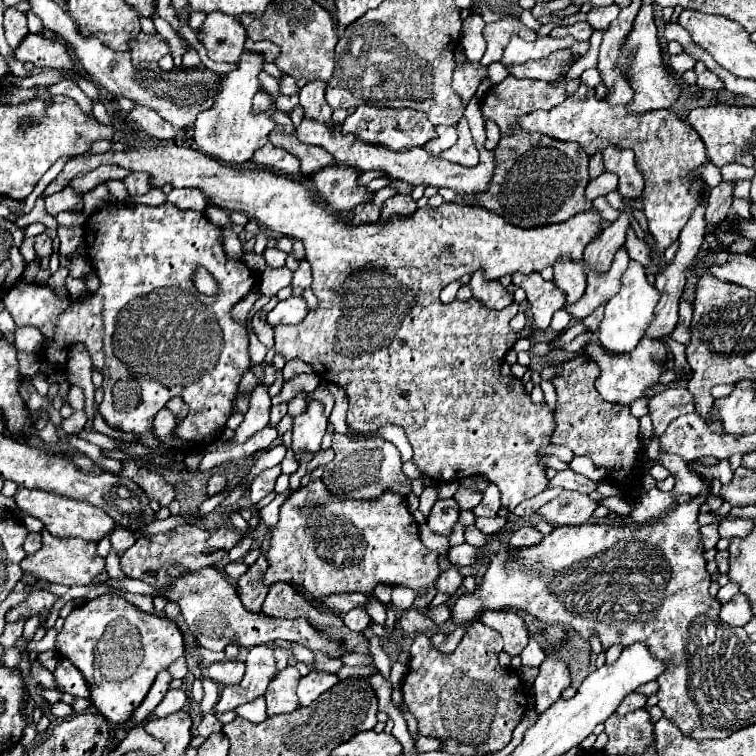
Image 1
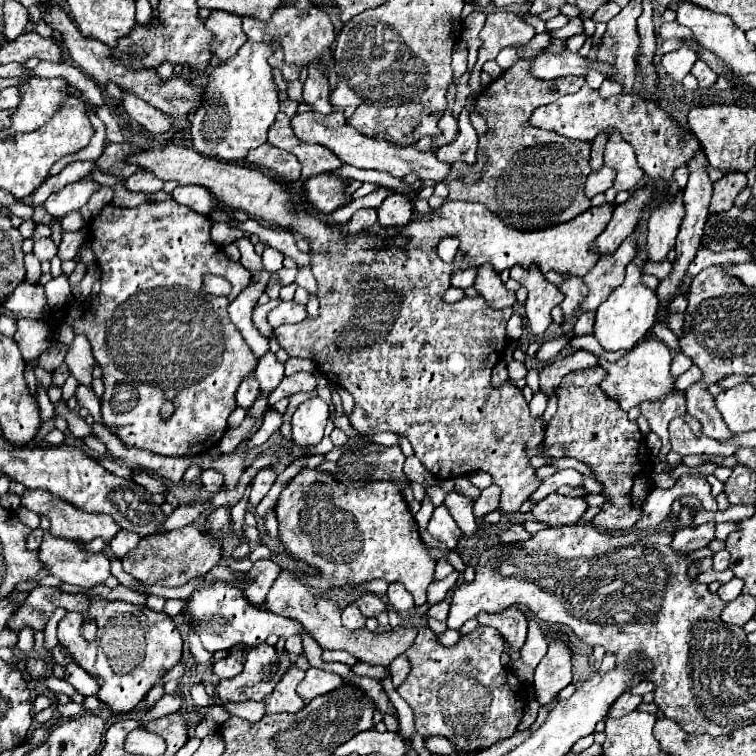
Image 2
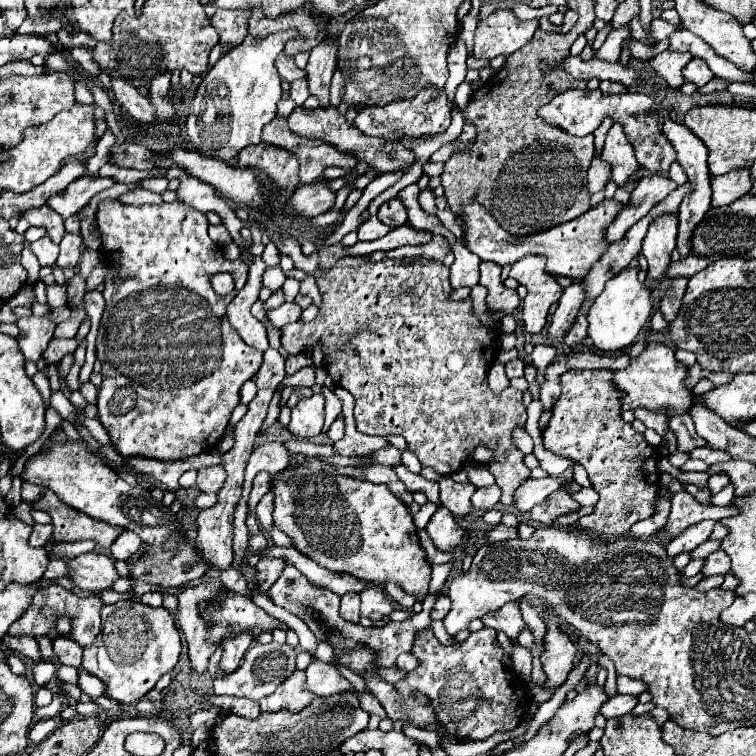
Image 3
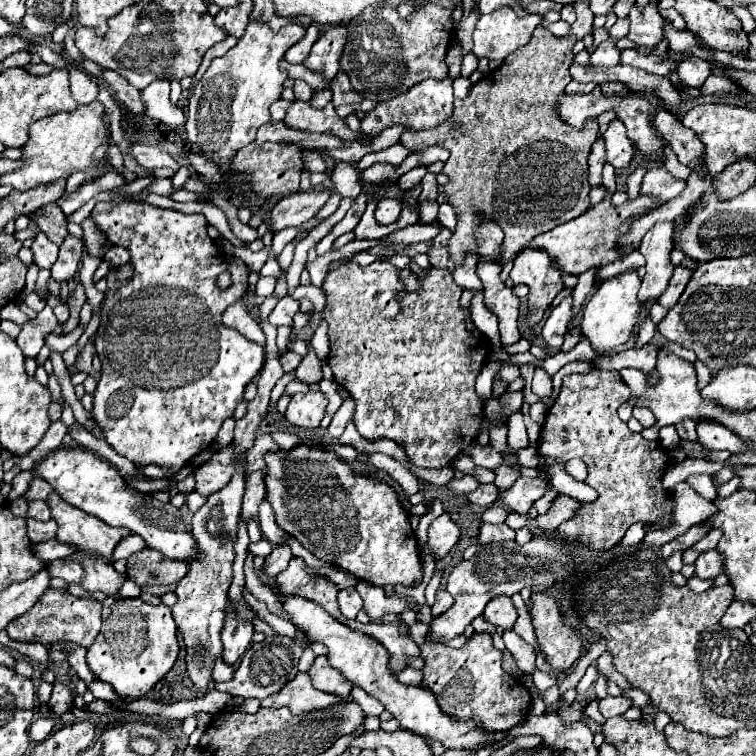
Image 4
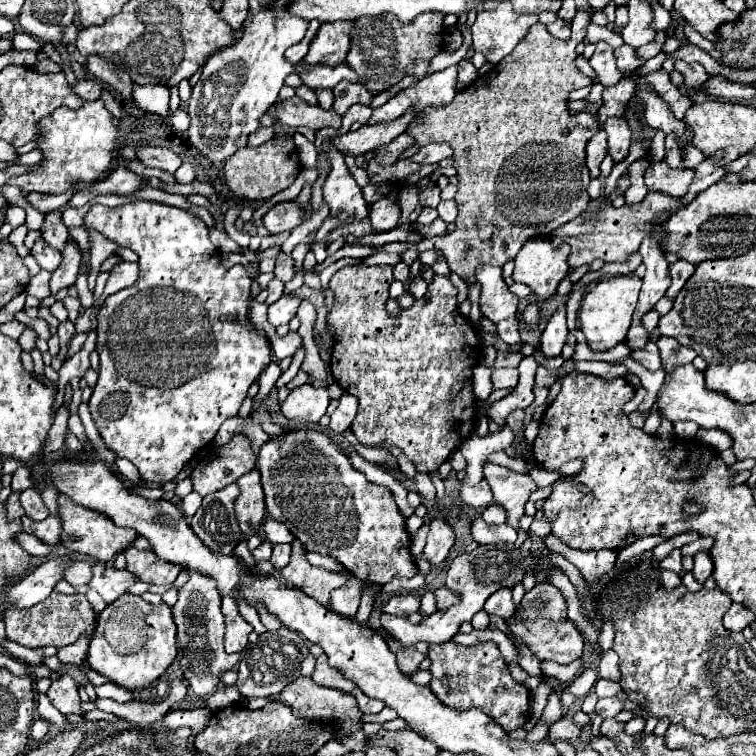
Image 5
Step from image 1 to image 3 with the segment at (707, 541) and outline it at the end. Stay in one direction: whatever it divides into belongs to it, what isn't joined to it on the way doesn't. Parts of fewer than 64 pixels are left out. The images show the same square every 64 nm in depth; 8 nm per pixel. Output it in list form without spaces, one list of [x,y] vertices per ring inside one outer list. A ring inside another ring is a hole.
[[[704,520],[698,524],[686,528],[680,536],[676,536],[674,540],[670,540],[668,544],[668,556],[676,556],[680,552],[692,552],[698,544],[706,542],[710,532],[713,531],[715,521]]]

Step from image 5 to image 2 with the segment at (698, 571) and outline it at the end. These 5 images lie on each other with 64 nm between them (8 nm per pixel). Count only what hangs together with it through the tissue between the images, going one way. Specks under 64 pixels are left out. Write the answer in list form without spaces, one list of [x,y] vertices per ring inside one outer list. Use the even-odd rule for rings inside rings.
[[[720,550],[720,552],[716,552],[714,556],[712,556],[712,570],[726,570],[728,568],[728,564],[730,564],[730,556],[728,556],[728,552],[726,550]]]

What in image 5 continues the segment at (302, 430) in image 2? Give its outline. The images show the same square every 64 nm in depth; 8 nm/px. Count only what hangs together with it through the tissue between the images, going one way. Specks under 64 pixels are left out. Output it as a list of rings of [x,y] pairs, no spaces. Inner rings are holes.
[[[302,384],[290,390],[288,398],[282,402],[282,412],[286,418],[296,418],[302,422],[318,424],[330,404],[330,396],[324,388]]]

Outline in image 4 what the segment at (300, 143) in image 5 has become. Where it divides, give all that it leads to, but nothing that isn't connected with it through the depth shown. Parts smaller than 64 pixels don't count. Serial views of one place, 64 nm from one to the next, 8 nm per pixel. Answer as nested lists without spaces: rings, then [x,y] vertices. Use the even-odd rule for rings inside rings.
[[[301,151],[301,158],[311,172],[324,173],[327,170],[325,161],[317,151]]]

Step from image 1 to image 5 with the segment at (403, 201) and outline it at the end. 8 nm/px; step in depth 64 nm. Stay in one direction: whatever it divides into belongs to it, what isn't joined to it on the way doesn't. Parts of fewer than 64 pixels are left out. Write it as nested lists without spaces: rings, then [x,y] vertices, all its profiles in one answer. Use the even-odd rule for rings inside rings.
[[[380,198],[376,204],[370,206],[370,224],[380,230],[392,230],[400,220],[400,206],[390,202],[388,198]]]

